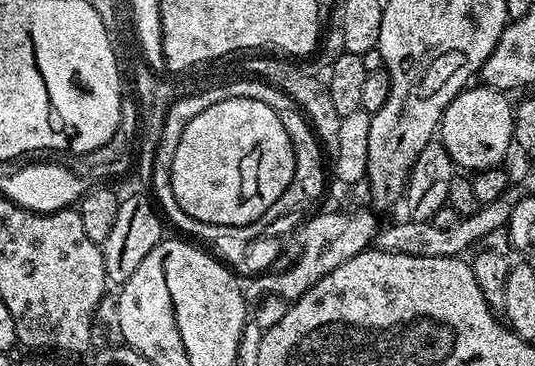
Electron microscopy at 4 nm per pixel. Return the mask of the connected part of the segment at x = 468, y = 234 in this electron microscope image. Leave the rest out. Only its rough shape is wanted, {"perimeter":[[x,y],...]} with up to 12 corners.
{"perimeter":[[504,198],[464,215],[450,230],[403,218],[378,229],[374,247],[417,258],[462,257],[502,229]]}

